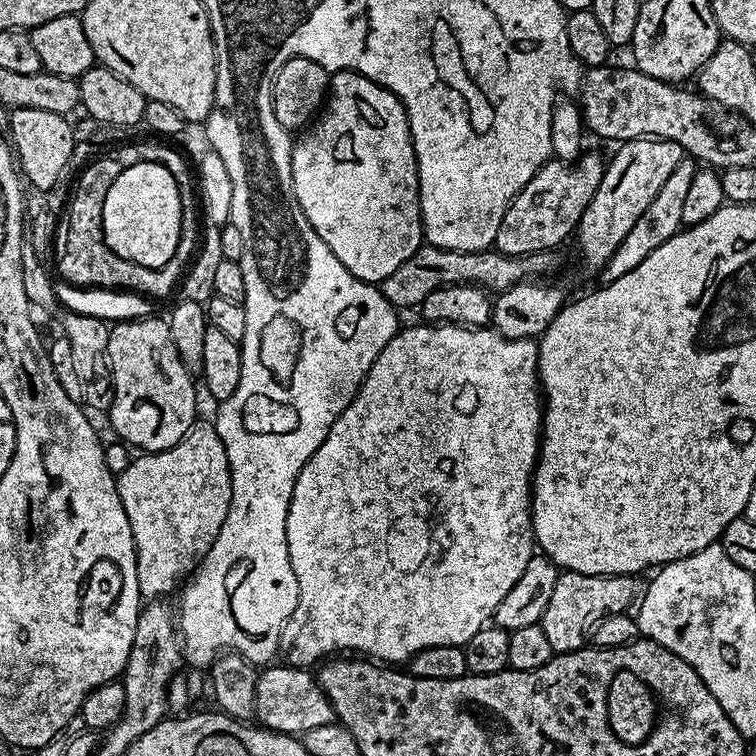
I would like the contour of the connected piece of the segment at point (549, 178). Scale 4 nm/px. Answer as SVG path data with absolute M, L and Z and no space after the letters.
M585 151L575 163L564 163L552 158L526 182L522 191L512 199L494 245L495 251L507 256L529 256L535 252L550 252L559 249L559 244L575 233L580 225L586 206L604 177L605 157L596 152Z

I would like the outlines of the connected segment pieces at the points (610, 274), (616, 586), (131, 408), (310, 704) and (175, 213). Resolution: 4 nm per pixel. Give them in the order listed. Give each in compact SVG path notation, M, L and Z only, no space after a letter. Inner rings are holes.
M691 158L677 159L676 164L672 167L672 173L662 182L662 190L658 190L658 194L654 194L654 202L650 202L650 206L646 206L646 214L642 214L642 218L638 218L638 222L634 222L634 230L630 230L630 234L626 234L622 246L618 246L618 250L614 250L612 257L604 263L602 269L604 284L622 278L622 274L630 274L630 270L634 270L634 266L638 266L638 262L642 262L642 258L646 258L651 252L658 250L658 246L662 246L662 242L666 242L676 232L681 231L682 209L686 203L686 194L690 191L690 182L694 182L697 167L697 161Z
M561 571L554 582L550 603L539 623L550 641L553 653L577 652L589 643L592 630L599 620L610 614L628 612L638 596L634 581L632 576L599 576Z
M167 319L121 320L111 325L108 364L112 372L113 404L106 417L123 443L136 450L165 452L183 440L197 423L193 373L178 358Z
M268 666L256 681L256 711L259 723L274 732L302 734L314 726L333 723L334 713L328 695L320 688L319 679L309 669L291 666Z
M154 162L121 167L102 206L102 226L109 253L148 268L166 266L174 258L182 226L182 202L174 174Z

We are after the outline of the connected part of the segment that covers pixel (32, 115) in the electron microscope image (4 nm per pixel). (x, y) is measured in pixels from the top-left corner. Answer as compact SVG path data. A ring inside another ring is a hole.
M14 108L8 113L7 135L18 161L19 171L23 179L28 180L36 188L51 190L54 182L58 182L69 171L70 154L74 150L76 134L71 123L63 116L50 114L50 110L34 110L33 108Z

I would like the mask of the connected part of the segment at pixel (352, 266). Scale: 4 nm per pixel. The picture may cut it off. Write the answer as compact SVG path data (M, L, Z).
M333 71L328 82L328 95L324 101L324 107L315 123L299 139L292 146L294 194L306 214L310 226L314 226L318 238L322 238L322 242L326 242L326 246L330 246L330 250L338 258L338 262L342 262L342 266L346 266L346 270L350 270L350 274L354 274L360 280L367 280L369 284L379 285L380 281L386 278L386 274L394 274L394 270L398 270L398 266L402 266L402 262L406 262L406 258L410 258L410 254L417 252L425 243L424 223L420 217L418 166L404 103L393 92L386 90L381 84L376 84L360 72Z

